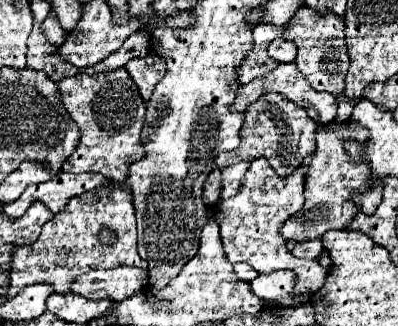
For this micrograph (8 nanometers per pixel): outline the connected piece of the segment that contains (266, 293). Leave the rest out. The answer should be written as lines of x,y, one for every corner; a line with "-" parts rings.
276,271
270,275
258,275
250,285
258,297
262,297
266,301
278,301
282,307
304,305
308,301
308,297
304,297
302,301
292,299
292,291
290,291
292,283
294,283
292,271

